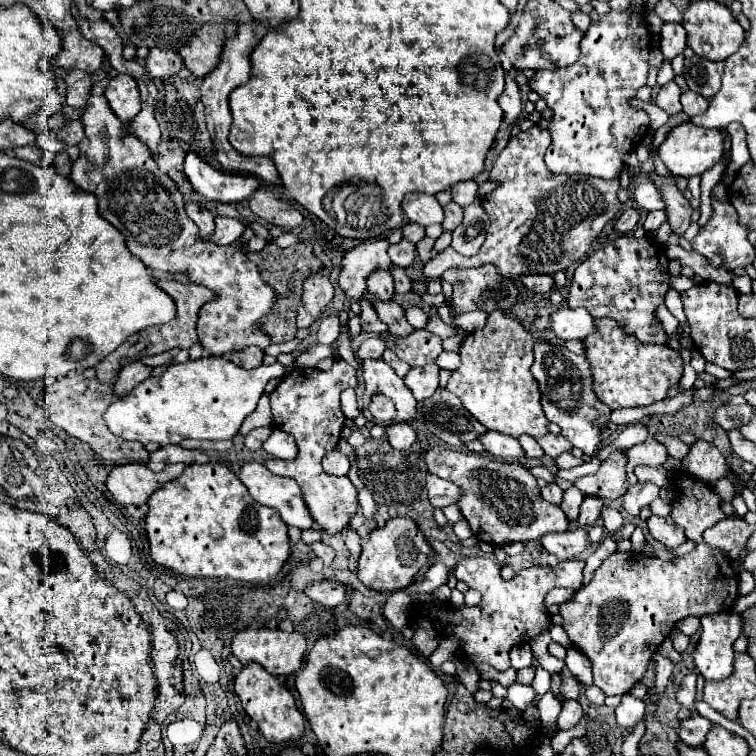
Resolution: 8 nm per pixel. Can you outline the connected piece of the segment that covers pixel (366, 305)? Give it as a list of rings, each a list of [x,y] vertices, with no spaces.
[[[362,297],[360,306],[362,310],[360,313],[360,325],[363,331],[380,334],[388,330],[388,326],[377,317],[377,313],[370,302]]]

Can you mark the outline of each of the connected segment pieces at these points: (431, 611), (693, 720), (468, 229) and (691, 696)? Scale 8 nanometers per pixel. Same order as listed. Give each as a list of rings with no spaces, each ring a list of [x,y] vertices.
[[[463,558],[457,564],[457,580],[463,580],[469,588],[481,592],[481,602],[477,606],[461,606],[453,608],[447,604],[439,604],[435,596],[423,606],[413,606],[415,616],[425,616],[433,622],[433,626],[441,638],[453,636],[461,642],[463,658],[471,664],[489,664],[495,670],[511,668],[509,650],[521,642],[529,642],[543,630],[551,626],[547,608],[543,598],[553,588],[581,588],[585,560],[565,560],[555,566],[531,566],[519,570],[513,580],[503,580],[493,558]]]
[[[693,714],[691,718],[687,720],[681,720],[679,722],[679,738],[681,742],[685,742],[687,746],[695,746],[695,748],[701,748],[703,742],[705,742],[705,736],[711,728],[711,722],[699,714]]]
[[[475,198],[473,204],[465,206],[463,214],[465,214],[465,218],[463,218],[461,226],[455,228],[451,246],[465,256],[473,256],[479,252],[479,248],[485,240],[485,230],[489,226],[489,218],[487,218],[479,198]]]
[[[687,674],[681,682],[679,692],[677,692],[677,702],[685,708],[695,706],[695,682],[697,682],[697,674]]]

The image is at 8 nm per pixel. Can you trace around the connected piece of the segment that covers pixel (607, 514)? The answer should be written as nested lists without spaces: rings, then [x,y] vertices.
[[[603,506],[601,516],[603,516],[603,520],[605,520],[605,528],[607,528],[609,532],[617,532],[617,530],[623,526],[623,516],[621,516],[617,510],[609,508],[609,506]]]

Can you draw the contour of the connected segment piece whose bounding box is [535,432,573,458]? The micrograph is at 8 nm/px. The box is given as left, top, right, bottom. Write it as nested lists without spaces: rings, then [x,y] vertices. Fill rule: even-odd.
[[[547,432],[545,436],[535,438],[535,440],[537,440],[537,444],[543,448],[543,452],[545,452],[547,456],[551,456],[551,458],[557,458],[559,454],[563,454],[563,452],[567,452],[567,450],[573,448],[561,434],[553,436],[551,432]]]

